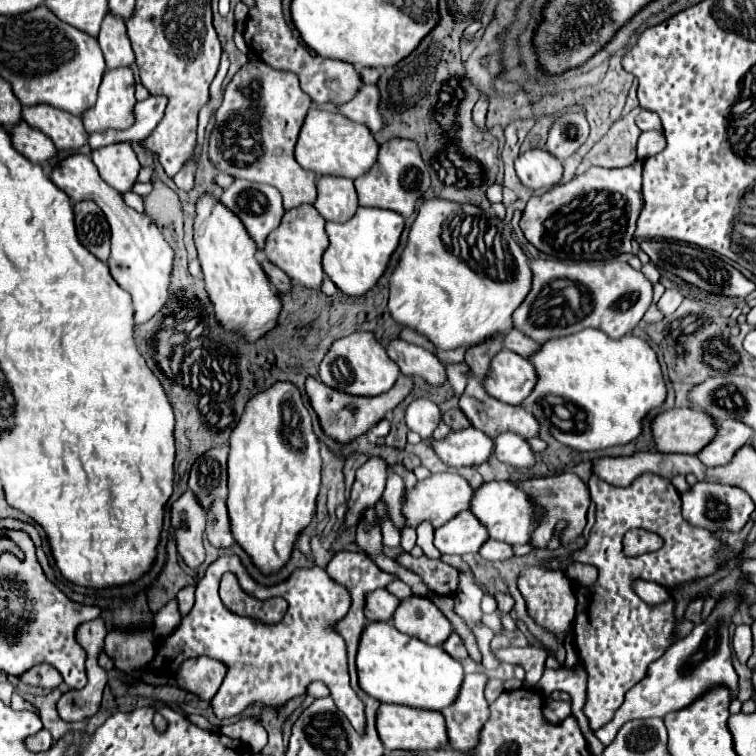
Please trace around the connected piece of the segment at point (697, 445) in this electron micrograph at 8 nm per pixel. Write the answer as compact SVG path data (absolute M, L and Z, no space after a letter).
M672 408L656 416L652 434L660 452L698 454L718 434L718 426L700 408Z

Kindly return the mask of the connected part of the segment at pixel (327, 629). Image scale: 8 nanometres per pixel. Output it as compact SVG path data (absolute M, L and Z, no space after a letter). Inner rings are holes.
M224 554L216 562L212 562L204 574L204 578L196 586L196 602L190 614L182 620L174 634L163 640L150 662L151 671L156 673L168 671L168 658L171 670L177 672L181 664L196 656L218 656L226 662L228 676L222 682L218 694L210 700L216 718L232 718L242 714L252 704L262 704L272 710L280 710L288 700L296 696L306 696L306 688L314 680L322 680L328 688L332 700L340 712L348 716L354 730L358 734L366 732L366 716L364 704L356 696L350 686L348 664L346 664L346 642L338 640L338 634L332 630L332 624L346 616L350 610L350 592L332 580L328 572L320 566L296 568L286 580L264 586L258 584L242 564L242 560L234 554ZM224 572L234 572L244 590L280 590L280 596L288 602L288 612L276 624L264 624L252 616L240 616L228 610L222 604L218 594L220 578Z

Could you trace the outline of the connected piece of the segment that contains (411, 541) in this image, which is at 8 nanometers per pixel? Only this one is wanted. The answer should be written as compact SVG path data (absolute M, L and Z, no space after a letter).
M402 528L400 530L400 536L402 536L402 542L400 542L400 546L402 546L402 550L406 550L406 552L410 552L412 548L414 548L414 544L416 544L416 530L414 528Z

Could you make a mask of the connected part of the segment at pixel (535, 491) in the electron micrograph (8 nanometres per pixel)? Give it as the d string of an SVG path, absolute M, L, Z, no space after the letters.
M558 474L558 476L548 476L548 478L532 478L526 482L516 482L518 486L522 486L524 492L528 492L530 496L534 496L534 500L538 500L538 504L544 506L546 510L546 518L538 524L538 528L532 534L532 546L536 548L544 548L552 538L554 538L554 530L556 524L560 520L566 520L566 544L576 540L584 526L586 526L586 510L588 510L588 486L586 482L578 476L578 474Z

